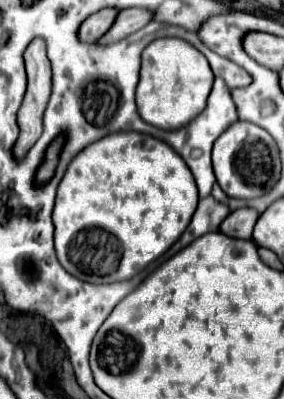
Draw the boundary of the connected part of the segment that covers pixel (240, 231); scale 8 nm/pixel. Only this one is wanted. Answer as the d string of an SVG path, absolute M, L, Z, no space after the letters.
M237 208L235 212L231 212L219 226L219 232L231 236L231 238L251 238L253 226L259 218L259 212L255 208Z

